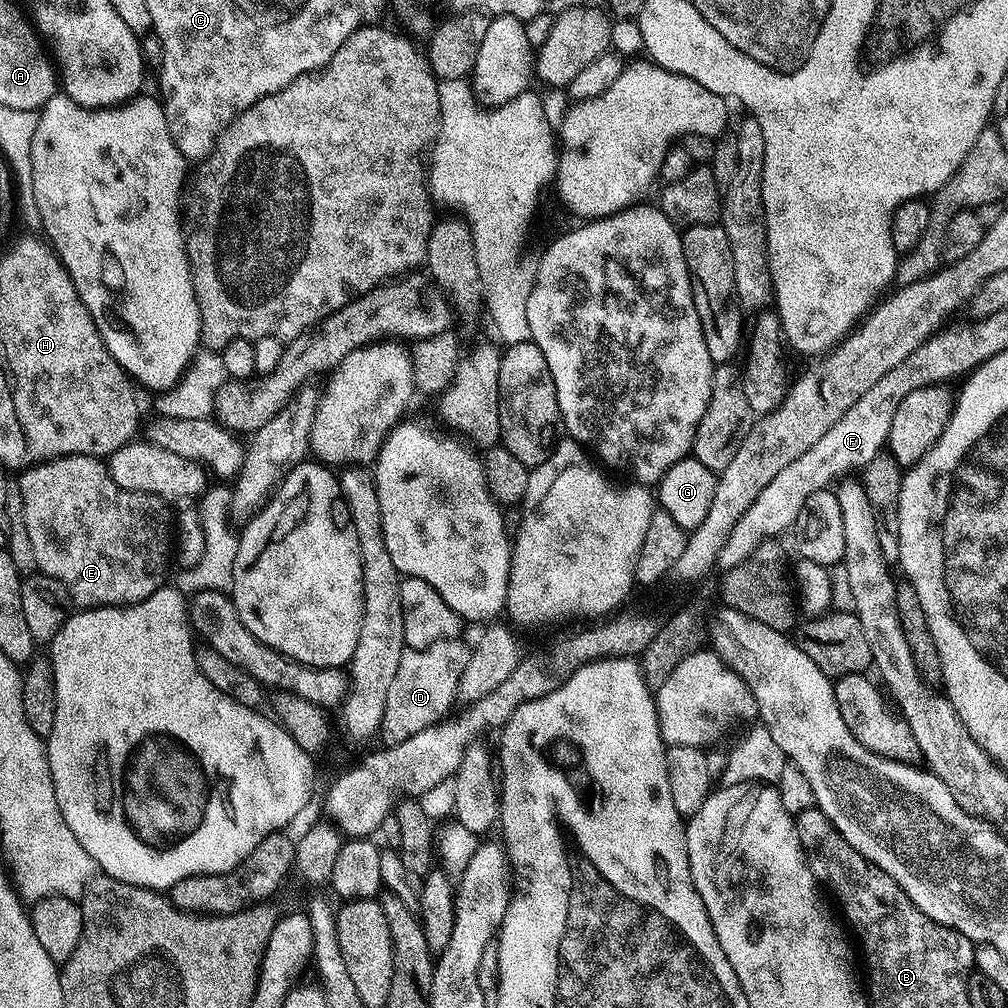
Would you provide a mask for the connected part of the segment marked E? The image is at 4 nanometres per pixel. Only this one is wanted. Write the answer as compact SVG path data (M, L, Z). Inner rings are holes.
M59 456L57 460L50 460L42 464L37 464L34 468L23 469L20 476L20 497L18 503L24 508L26 543L32 547L32 556L36 559L36 564L43 575L54 578L62 582L68 591L68 599L77 609L87 610L90 608L122 608L129 604L137 604L150 594L165 587L168 576L168 555L174 552L174 536L172 540L172 512L169 501L163 500L161 496L152 496L148 492L131 492L122 490L118 482L108 473L107 463L98 456Z

